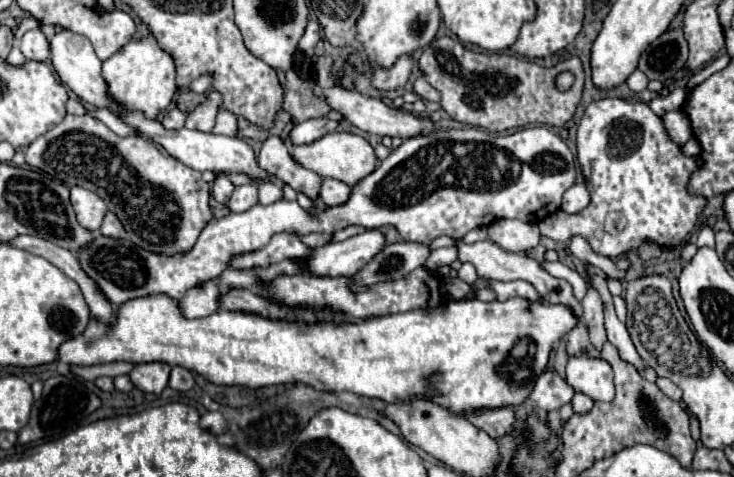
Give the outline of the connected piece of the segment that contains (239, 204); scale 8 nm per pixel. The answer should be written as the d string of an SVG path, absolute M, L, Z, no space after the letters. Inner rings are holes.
M245 184L245 186L237 186L227 208L231 212L245 212L249 210L249 206L257 204L257 184Z

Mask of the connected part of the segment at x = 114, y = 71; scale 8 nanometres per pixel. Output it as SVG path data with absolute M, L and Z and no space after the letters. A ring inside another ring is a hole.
M149 32L145 38L127 42L119 52L103 62L103 78L109 84L109 96L125 106L125 110L143 110L147 118L157 118L177 92L175 86L175 62L165 52L155 36Z

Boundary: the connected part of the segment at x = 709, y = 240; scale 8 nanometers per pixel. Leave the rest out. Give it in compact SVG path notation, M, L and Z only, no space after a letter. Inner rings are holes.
M705 226L699 234L699 238L697 238L696 245L697 247L709 246L709 248L715 248L715 232L709 226Z

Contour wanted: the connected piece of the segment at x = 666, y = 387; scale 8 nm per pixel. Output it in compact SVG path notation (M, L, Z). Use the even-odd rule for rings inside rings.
M657 378L657 386L669 396L669 398L673 398L673 400L681 400L681 390L671 382L671 380L667 380L667 378Z

